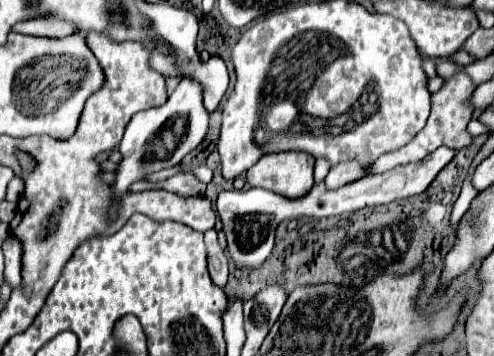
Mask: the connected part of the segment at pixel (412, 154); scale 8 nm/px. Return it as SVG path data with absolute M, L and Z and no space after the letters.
M456 72L454 76L448 76L444 78L444 84L438 92L432 94L432 118L428 118L428 124L422 132L418 132L410 144L398 148L398 150L392 150L392 152L386 152L384 156L380 156L372 168L372 174L376 172L386 172L386 170L392 170L400 164L408 164L408 162L420 162L422 158L426 158L428 154L432 154L436 148L440 146L448 146L452 150L462 150L466 146L472 144L472 136L468 134L466 126L472 118L472 104L470 104L470 98L472 98L472 92L476 90L476 84L472 82L472 78L466 74L466 72Z

